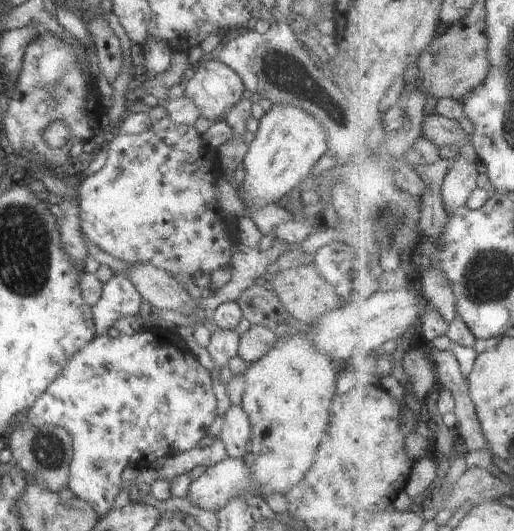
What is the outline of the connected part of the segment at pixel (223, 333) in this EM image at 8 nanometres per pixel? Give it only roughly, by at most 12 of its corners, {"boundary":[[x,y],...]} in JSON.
{"boundary":[[209,325],[207,349],[215,362],[211,370],[226,372],[238,355],[239,335]]}

